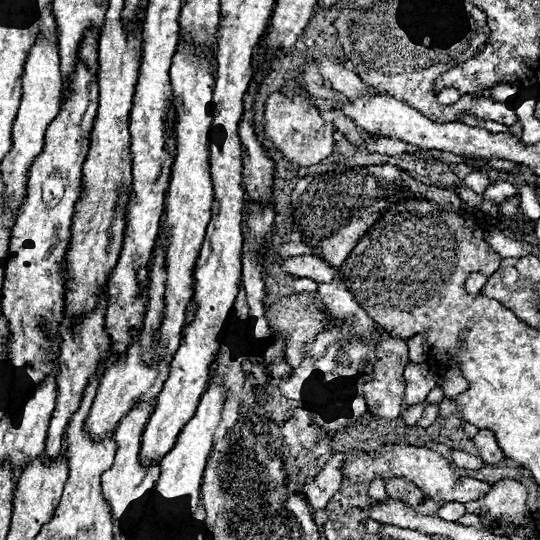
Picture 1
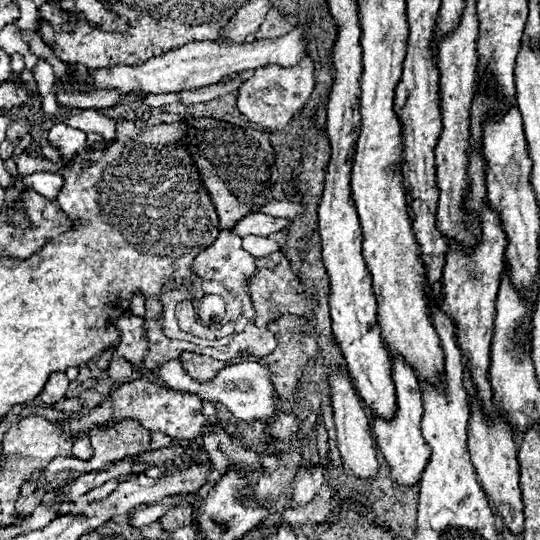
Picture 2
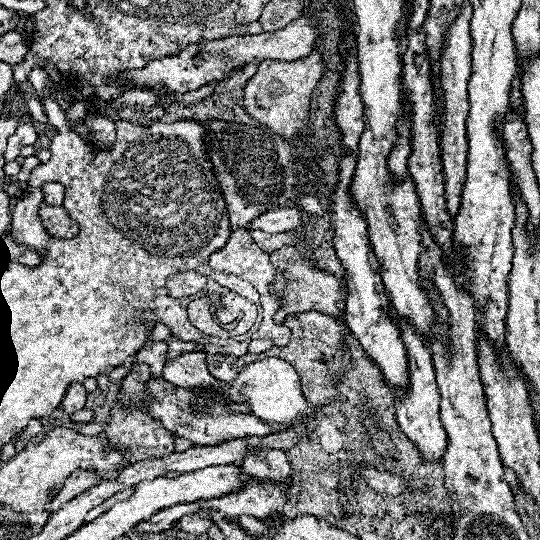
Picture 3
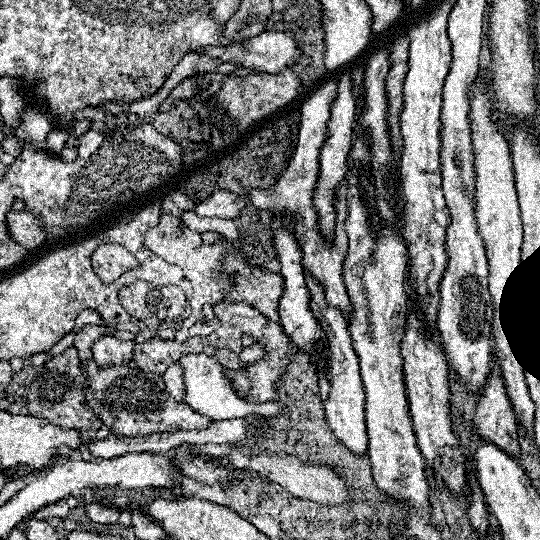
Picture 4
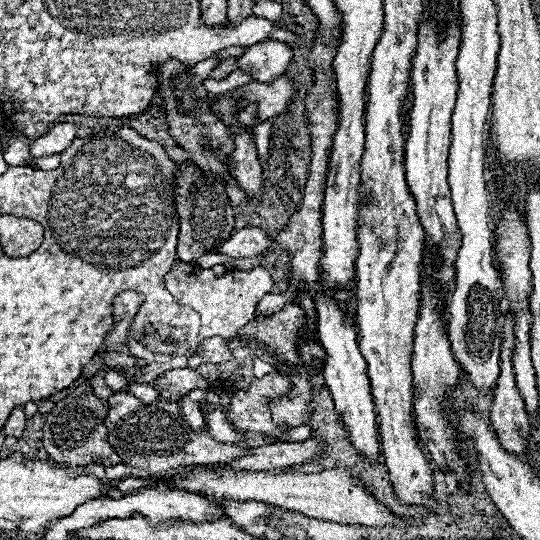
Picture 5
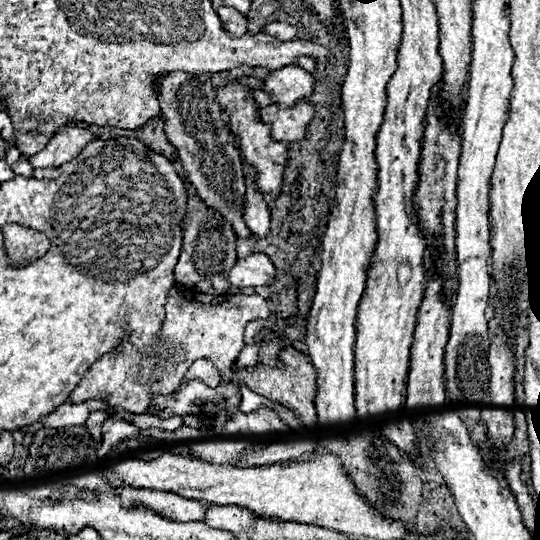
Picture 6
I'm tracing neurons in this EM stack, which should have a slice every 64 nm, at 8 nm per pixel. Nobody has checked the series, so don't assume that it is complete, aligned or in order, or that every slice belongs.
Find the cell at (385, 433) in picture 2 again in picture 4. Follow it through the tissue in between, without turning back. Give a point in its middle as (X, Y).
(344, 396)

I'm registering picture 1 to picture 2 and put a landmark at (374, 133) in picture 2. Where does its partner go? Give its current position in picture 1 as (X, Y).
(193, 165)

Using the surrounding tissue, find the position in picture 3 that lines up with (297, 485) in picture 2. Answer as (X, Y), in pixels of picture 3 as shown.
(321, 479)

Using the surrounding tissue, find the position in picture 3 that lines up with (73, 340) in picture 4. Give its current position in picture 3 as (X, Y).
(144, 357)

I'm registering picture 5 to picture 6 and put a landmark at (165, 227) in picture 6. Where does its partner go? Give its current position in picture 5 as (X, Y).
(163, 207)

